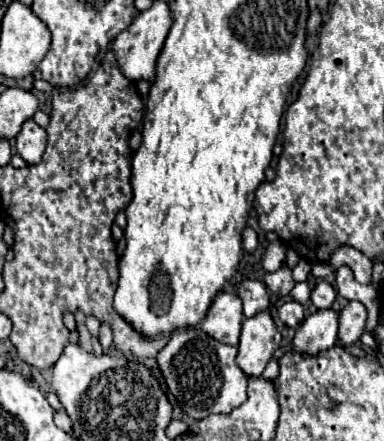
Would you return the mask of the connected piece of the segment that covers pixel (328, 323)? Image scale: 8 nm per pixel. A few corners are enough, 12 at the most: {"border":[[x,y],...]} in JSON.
{"border":[[318,310],[300,324],[292,352],[316,358],[336,344],[338,312]]}

